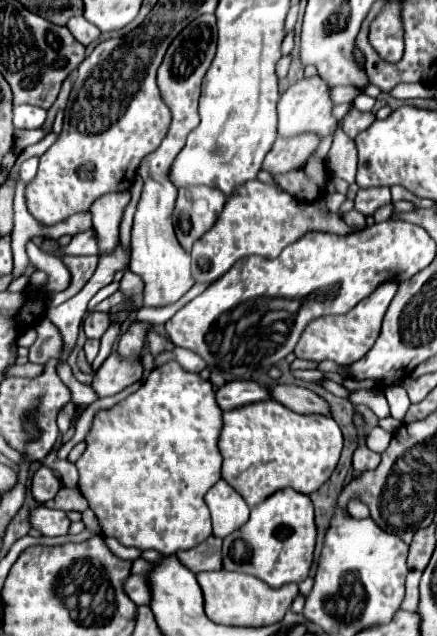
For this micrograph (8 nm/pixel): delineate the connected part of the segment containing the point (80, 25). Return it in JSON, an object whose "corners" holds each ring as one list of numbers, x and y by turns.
{"corners":[[75,17,75,19,71,19,71,21,67,23,67,29,69,29,71,35,73,35,79,43,83,43,83,45,89,45,89,43,97,41,99,35,101,35,101,31,99,31,95,25,87,23,85,17]]}

